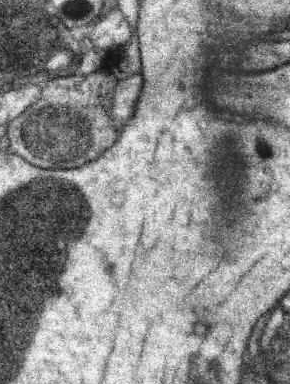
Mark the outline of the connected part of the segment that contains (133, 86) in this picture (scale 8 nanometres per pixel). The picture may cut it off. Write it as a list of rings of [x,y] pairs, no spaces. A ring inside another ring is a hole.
[[[140,72],[126,79],[118,80],[112,93],[113,99],[111,107],[106,113],[108,117],[119,123],[129,119],[132,116],[135,101],[137,101],[137,97],[141,95],[141,86],[142,77],[140,76]]]

